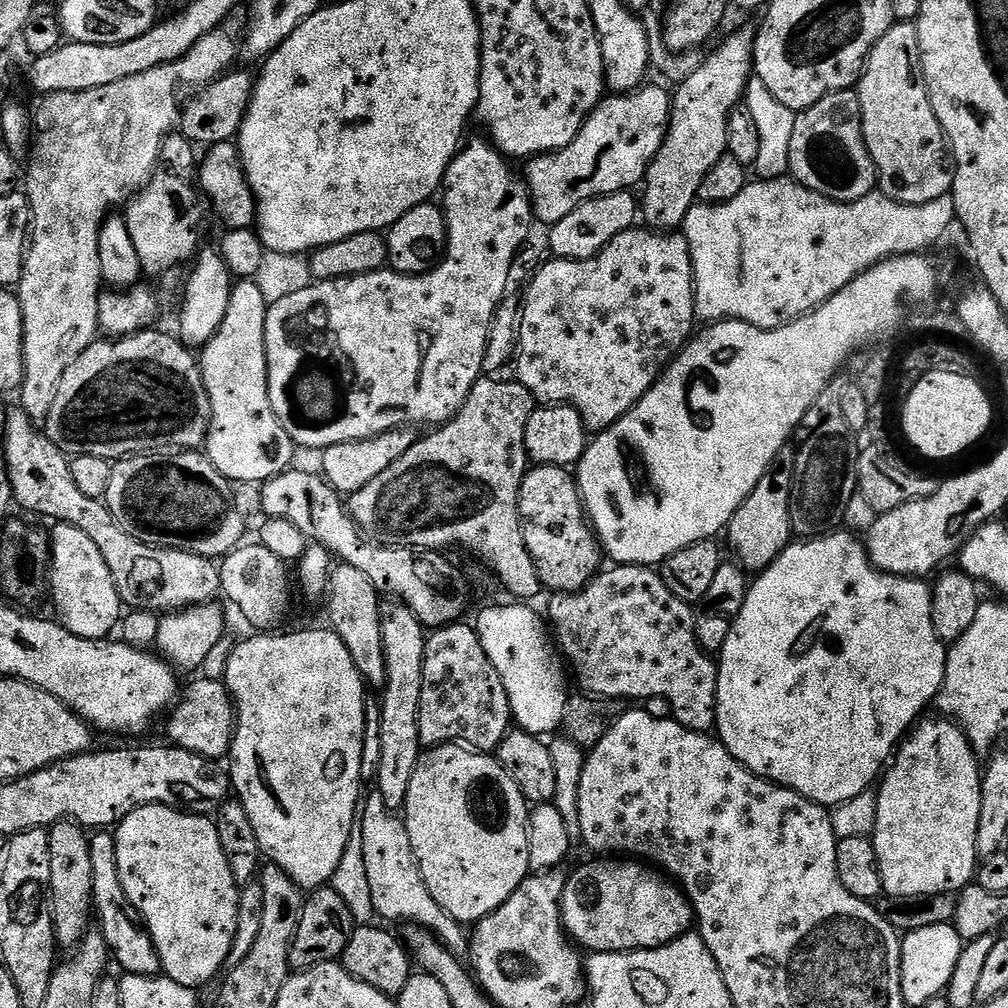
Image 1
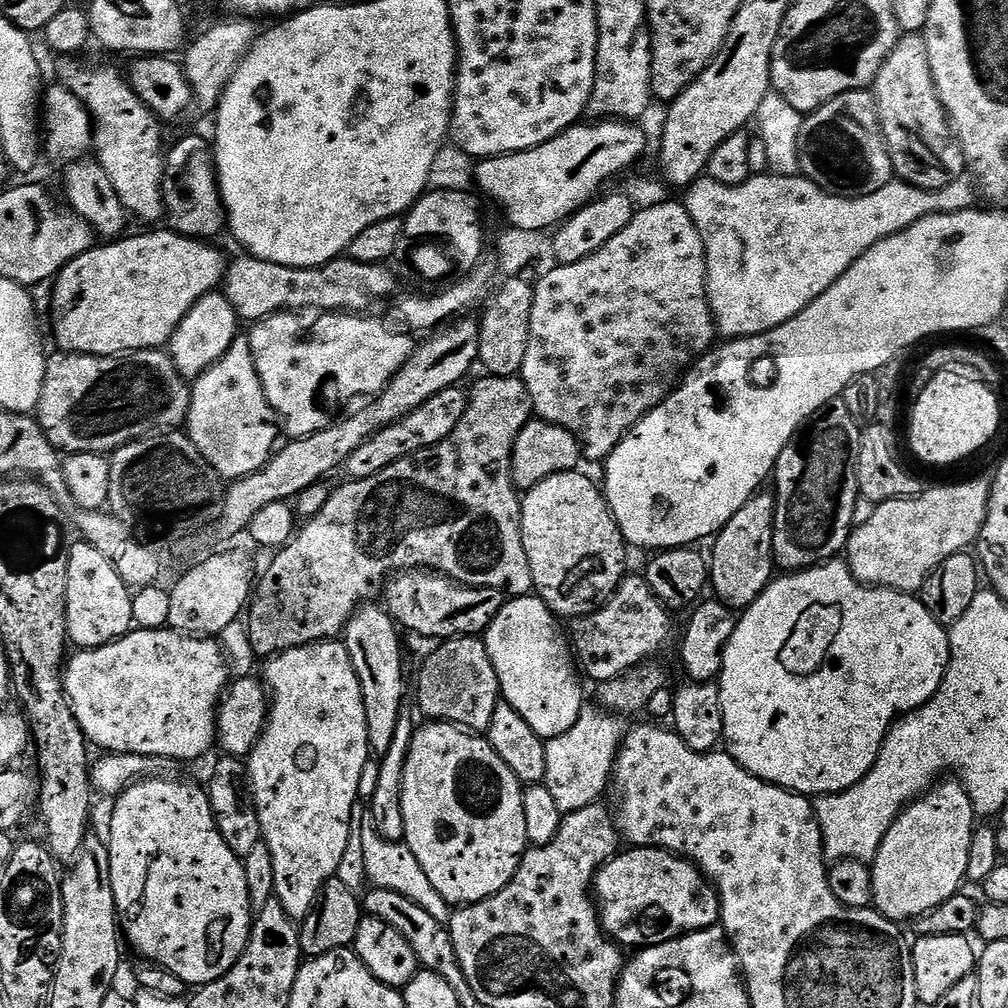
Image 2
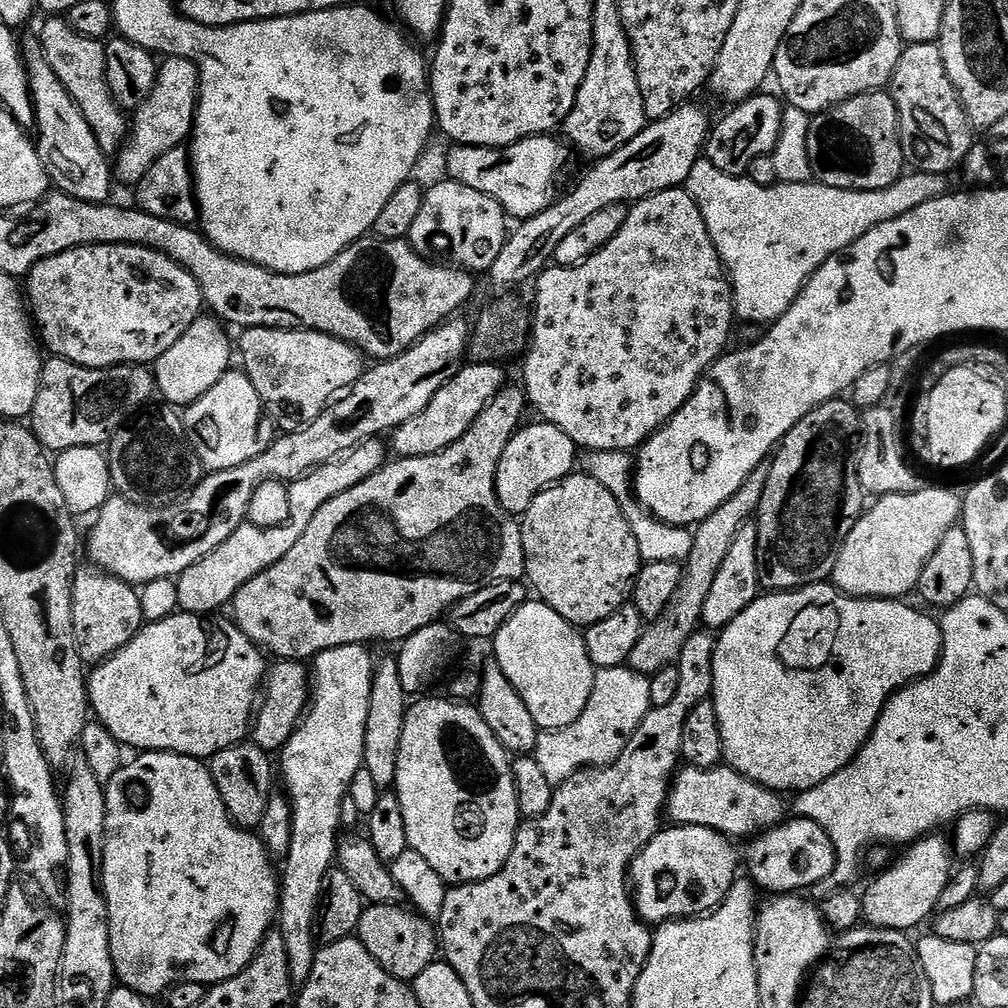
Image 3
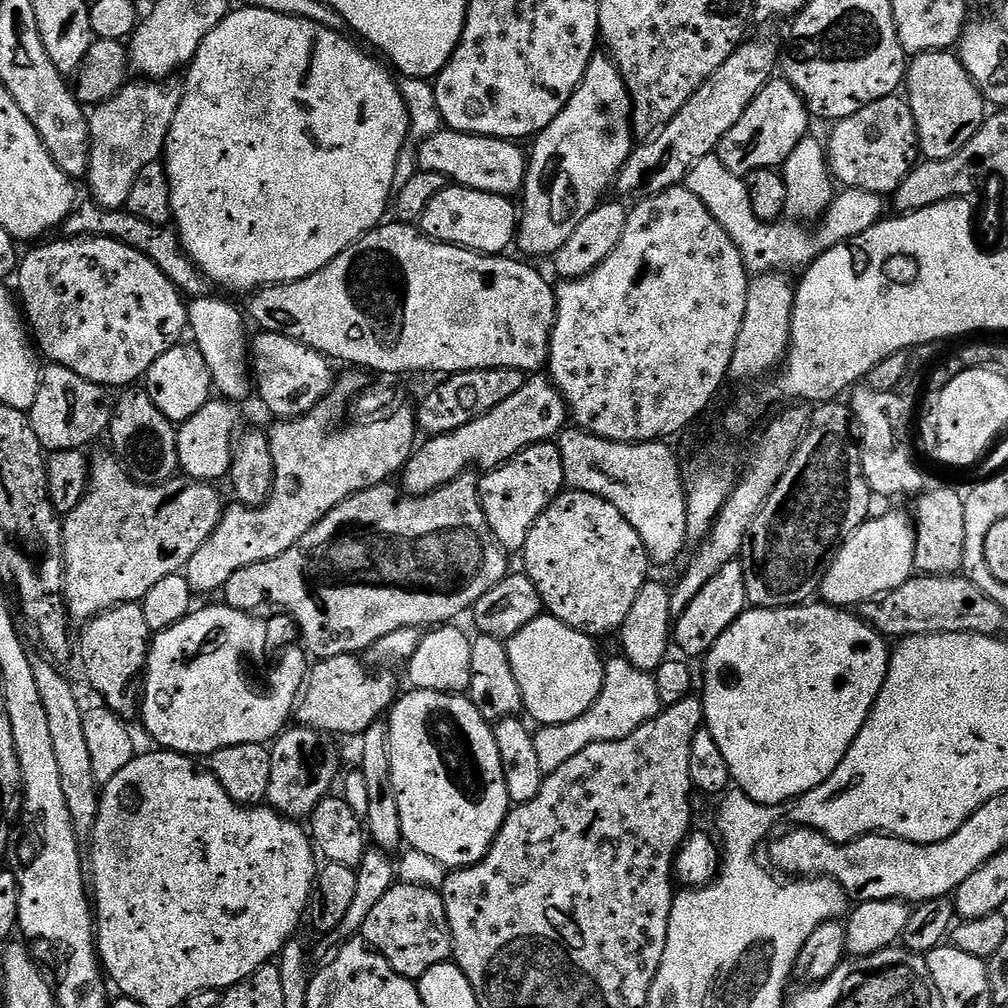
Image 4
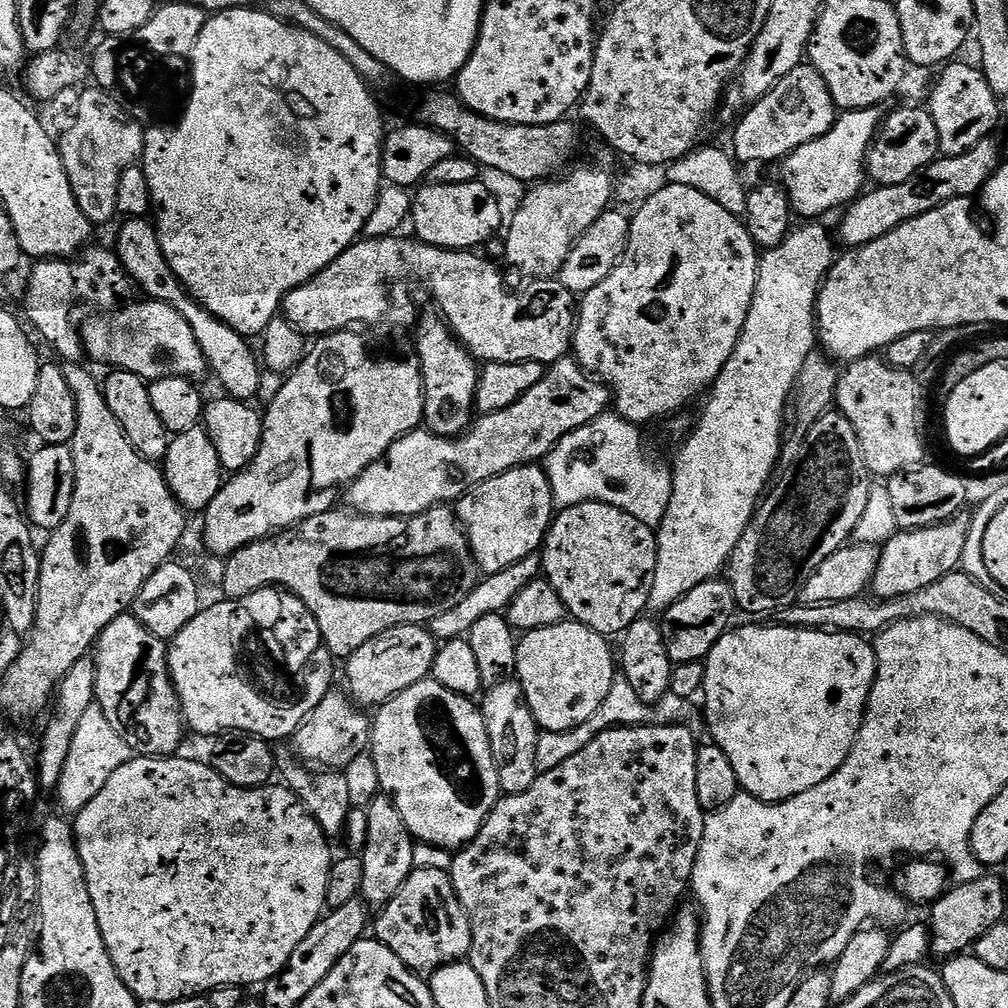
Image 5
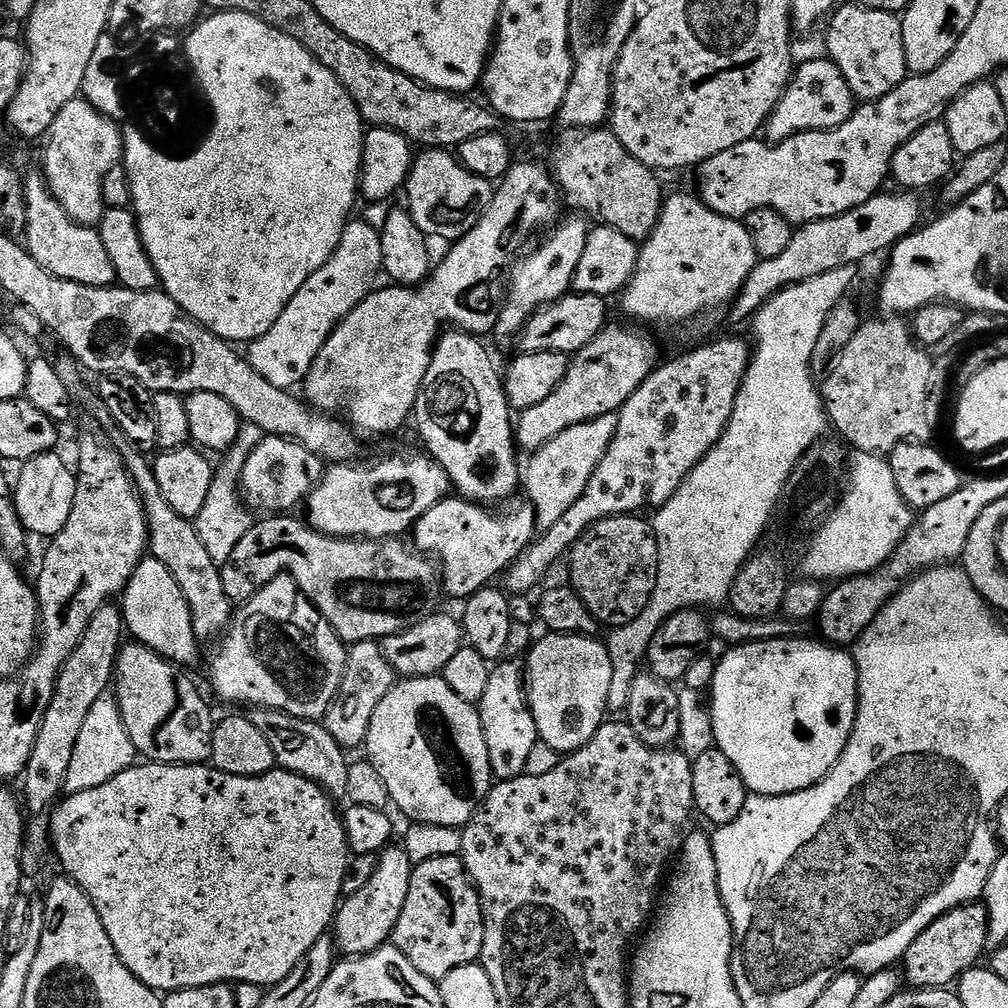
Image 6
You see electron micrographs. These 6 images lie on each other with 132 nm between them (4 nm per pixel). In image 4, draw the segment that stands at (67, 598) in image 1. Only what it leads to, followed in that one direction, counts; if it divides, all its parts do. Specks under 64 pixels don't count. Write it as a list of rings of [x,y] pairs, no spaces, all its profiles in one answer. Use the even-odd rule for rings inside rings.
[[[139,603],[120,604],[117,608],[109,608],[94,619],[87,621],[84,637],[78,640],[78,656],[84,659],[84,672],[92,683],[92,688],[101,696],[102,704],[120,718],[135,717],[138,712],[138,677],[148,663],[150,647],[150,630],[146,626],[146,614]]]

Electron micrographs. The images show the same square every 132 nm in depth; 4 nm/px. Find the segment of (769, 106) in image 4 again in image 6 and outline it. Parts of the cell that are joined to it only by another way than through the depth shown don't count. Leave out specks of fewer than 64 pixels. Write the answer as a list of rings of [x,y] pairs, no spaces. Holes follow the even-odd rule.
[[[827,58],[808,60],[793,71],[787,90],[770,114],[766,125],[767,139],[773,144],[780,144],[799,132],[825,132],[837,128],[850,119],[857,107],[856,96],[846,78],[842,78],[842,70],[838,70],[835,62]]]

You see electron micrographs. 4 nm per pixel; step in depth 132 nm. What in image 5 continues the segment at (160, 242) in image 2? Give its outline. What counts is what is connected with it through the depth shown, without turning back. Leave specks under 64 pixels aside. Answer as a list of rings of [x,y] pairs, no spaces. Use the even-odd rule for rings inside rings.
[[[88,246],[75,258],[40,258],[35,261],[24,292],[24,312],[45,342],[66,362],[85,359],[81,325],[76,325],[76,308],[85,304],[92,310],[112,310],[123,305],[134,292],[132,279],[126,274],[115,251]]]

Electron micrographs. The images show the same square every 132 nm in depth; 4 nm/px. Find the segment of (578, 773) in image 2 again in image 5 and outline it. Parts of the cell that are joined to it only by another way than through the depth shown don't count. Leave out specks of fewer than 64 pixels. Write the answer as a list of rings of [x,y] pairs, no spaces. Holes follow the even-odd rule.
[[[623,674],[617,675],[616,680],[610,686],[610,694],[606,694],[606,702],[602,702],[602,706],[598,706],[598,710],[594,710],[594,714],[590,714],[590,718],[586,718],[586,722],[582,722],[582,726],[565,732],[541,731],[538,738],[538,747],[534,750],[537,773],[549,772],[557,766],[562,766],[562,762],[574,758],[574,754],[578,754],[578,750],[590,746],[590,742],[594,742],[594,738],[598,738],[598,734],[602,734],[606,730],[635,728],[649,724],[682,724],[697,736],[701,735],[704,730],[703,717],[693,701],[681,698],[673,692],[668,692],[657,704],[647,704],[642,702],[642,698],[638,698],[638,694],[634,694],[634,686],[630,686],[630,682]]]

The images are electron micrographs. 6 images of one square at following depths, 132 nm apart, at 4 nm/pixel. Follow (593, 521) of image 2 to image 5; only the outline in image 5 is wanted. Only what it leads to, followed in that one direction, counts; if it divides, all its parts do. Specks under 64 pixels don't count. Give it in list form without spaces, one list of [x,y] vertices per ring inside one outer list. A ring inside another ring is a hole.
[[[586,502],[560,508],[544,537],[543,579],[554,586],[571,619],[605,638],[619,637],[645,615],[655,569],[654,529],[609,504]]]

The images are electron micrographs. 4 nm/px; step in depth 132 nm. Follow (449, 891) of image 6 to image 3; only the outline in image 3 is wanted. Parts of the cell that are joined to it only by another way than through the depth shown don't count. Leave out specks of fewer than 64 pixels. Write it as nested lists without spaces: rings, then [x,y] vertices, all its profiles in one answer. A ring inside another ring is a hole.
[[[368,904],[360,919],[358,939],[382,970],[405,982],[415,982],[438,956],[438,932],[433,921],[398,904]]]

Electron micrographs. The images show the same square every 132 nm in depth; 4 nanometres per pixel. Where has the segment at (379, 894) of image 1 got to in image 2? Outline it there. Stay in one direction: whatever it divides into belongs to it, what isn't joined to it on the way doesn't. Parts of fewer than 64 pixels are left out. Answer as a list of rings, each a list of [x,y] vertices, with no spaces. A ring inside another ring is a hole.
[[[365,814],[361,817],[360,828],[367,883],[372,888],[394,890],[398,894],[402,894],[402,898],[410,898],[410,902],[418,902],[418,906],[422,906],[422,910],[426,910],[426,914],[438,918],[440,924],[447,925],[448,919],[452,917],[453,909],[446,902],[446,898],[442,898],[442,894],[438,894],[438,890],[434,890],[430,878],[426,878],[422,865],[418,863],[418,858],[414,858],[414,854],[408,849],[407,844],[399,840],[382,838],[374,826],[371,815]]]

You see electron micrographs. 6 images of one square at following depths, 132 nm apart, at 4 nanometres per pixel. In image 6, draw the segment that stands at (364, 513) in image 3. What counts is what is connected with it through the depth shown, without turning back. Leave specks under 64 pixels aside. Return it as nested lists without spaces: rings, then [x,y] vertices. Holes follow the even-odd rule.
[[[272,514],[267,518],[257,519],[250,530],[246,530],[246,535],[242,537],[242,542],[238,542],[238,546],[234,546],[234,550],[230,554],[230,558],[221,567],[222,587],[226,589],[226,594],[232,599],[233,605],[243,606],[254,594],[258,594],[258,590],[262,590],[274,578],[282,575],[293,576],[296,584],[305,598],[314,605],[316,609],[330,622],[333,630],[339,634],[340,639],[345,645],[351,646],[362,642],[363,640],[383,641],[386,636],[393,636],[399,632],[405,632],[408,628],[413,628],[417,622],[424,620],[427,616],[433,615],[441,607],[440,596],[442,597],[442,576],[438,571],[437,565],[433,563],[427,555],[421,554],[414,550],[411,543],[403,544],[405,541],[400,538],[389,538],[387,540],[341,540],[339,536],[323,536],[321,532],[316,532],[309,528],[303,519],[295,520],[292,514]]]

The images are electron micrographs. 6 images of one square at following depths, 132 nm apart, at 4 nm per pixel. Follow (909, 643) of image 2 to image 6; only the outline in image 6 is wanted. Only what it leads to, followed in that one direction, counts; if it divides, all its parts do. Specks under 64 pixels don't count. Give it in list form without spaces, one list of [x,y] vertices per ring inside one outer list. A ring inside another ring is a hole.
[[[797,638],[795,640],[767,640],[766,642],[754,642],[753,644],[737,644],[729,647],[724,657],[719,657],[716,673],[714,674],[714,682],[710,689],[710,711],[713,722],[713,738],[715,747],[722,750],[722,754],[726,754],[726,758],[730,758],[730,762],[734,762],[734,770],[738,770],[738,774],[742,778],[742,782],[748,787],[749,793],[758,796],[785,796],[786,794],[794,794],[806,790],[810,786],[814,786],[822,778],[826,778],[826,774],[830,774],[830,770],[838,762],[838,758],[842,758],[842,750],[846,750],[846,742],[850,742],[850,734],[854,730],[854,722],[856,721],[856,699],[858,698],[858,670],[856,669],[856,657],[851,651],[845,650],[840,646],[833,646],[827,642],[816,640],[804,640],[805,638]]]

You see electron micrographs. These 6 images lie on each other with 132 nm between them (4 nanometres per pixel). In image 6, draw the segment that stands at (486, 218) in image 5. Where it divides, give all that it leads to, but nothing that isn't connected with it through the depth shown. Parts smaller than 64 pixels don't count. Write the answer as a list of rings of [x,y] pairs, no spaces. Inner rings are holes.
[[[424,150],[412,162],[406,185],[406,207],[425,236],[455,242],[478,226],[482,214],[486,214],[486,206],[490,206],[493,191],[493,181],[470,174],[451,151]]]

